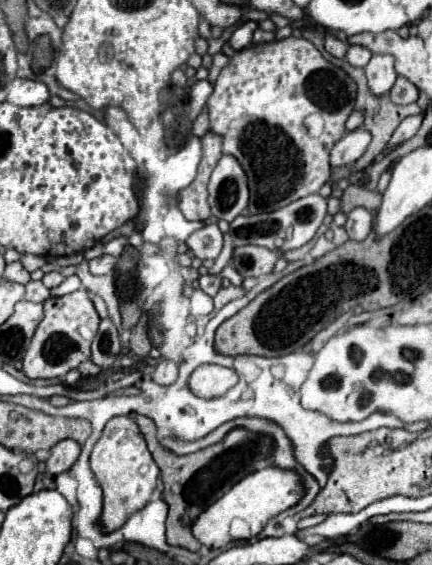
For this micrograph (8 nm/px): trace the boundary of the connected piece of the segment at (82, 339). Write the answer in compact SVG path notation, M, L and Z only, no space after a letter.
M85 288L67 296L49 298L43 302L45 316L39 322L31 346L23 358L23 372L29 378L63 378L69 370L77 368L91 356L91 342L99 326L99 314Z

